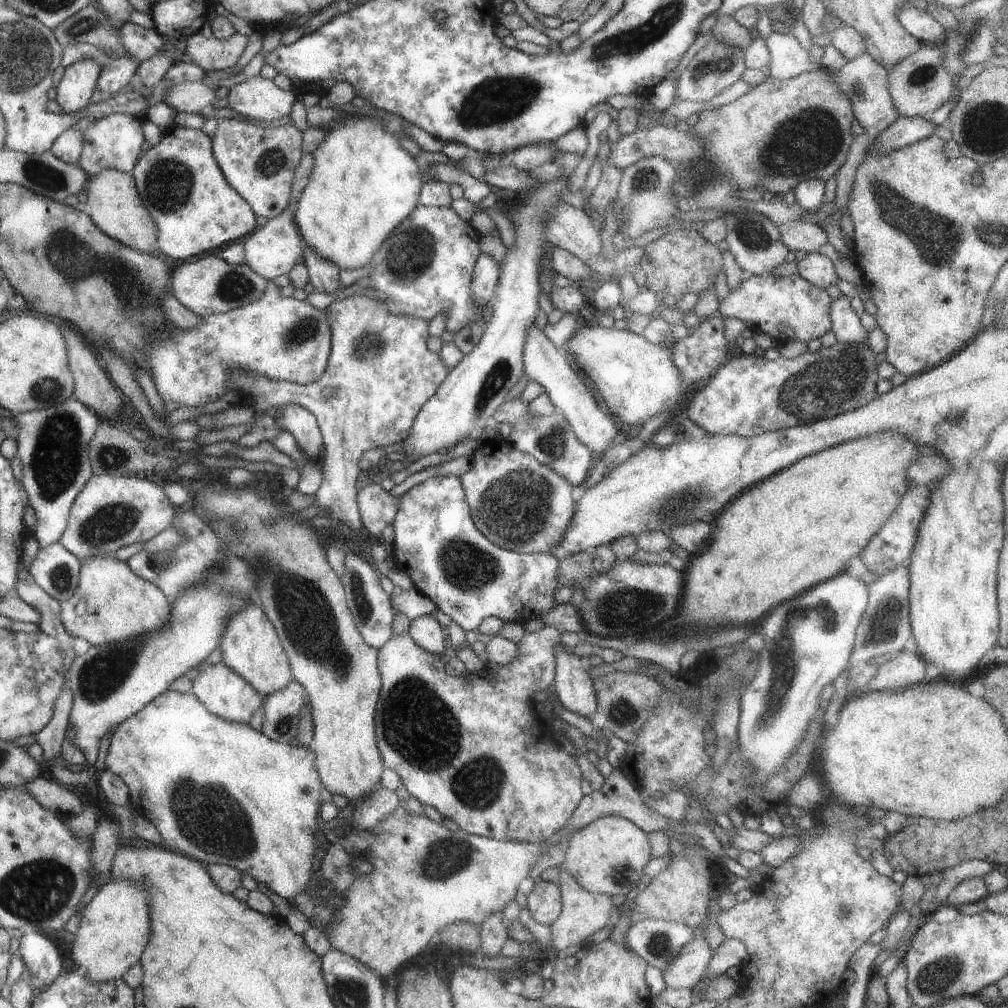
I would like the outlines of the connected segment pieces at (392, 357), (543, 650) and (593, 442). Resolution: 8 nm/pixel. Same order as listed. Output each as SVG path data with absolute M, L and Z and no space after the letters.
M351 294L336 299L323 312L327 314L327 322L331 330L331 338L329 338L331 346L329 346L325 370L317 380L309 384L297 385L291 382L273 382L269 378L247 374L247 370L245 374L231 370L231 386L237 386L245 392L249 390L257 402L256 409L259 412L271 406L295 404L313 414L323 440L323 450L318 461L323 480L321 486L315 490L310 506L322 512L324 518L343 522L350 534L349 541L356 543L359 554L369 559L368 550L371 541L362 529L360 513L356 505L355 480L361 471L357 460L365 450L403 442L403 438L407 438L409 434L415 414L443 382L450 368L443 364L439 353L433 353L425 347L425 340L428 338L428 323L425 320L409 318L403 314L391 314L377 300L361 294Z
M543 626L538 632L525 633L523 638L517 642L517 656L509 664L499 665L497 672L491 672L492 678L479 676L477 673L468 673L461 676L453 676L446 672L445 664L455 656L456 648L448 647L441 654L429 654L423 648L415 646L413 640L407 634L401 636L391 636L381 648L377 649L377 672L379 673L379 692L374 708L374 734L375 742L379 756L381 756L382 766L386 769L393 770L399 776L400 782L407 789L407 792L420 802L424 807L429 806L439 812L443 818L455 822L459 830L467 834L489 837L495 840L515 841L515 842L543 842L544 838L553 836L555 832L561 830L567 820L571 818L571 813L579 804L583 795L579 787L581 772L578 764L575 764L575 758L567 756L561 748L553 746L547 738L541 738L537 732L535 722L538 712L533 707L533 703L527 694L534 692L536 688L547 690L552 684L554 677L554 646L559 642L560 633L553 626Z
M531 324L525 332L525 344L523 344L523 372L531 381L539 382L547 393L549 402L561 412L561 416L567 420L573 436L581 444L584 444L594 454L595 457L604 453L617 434L617 428L613 424L611 414L601 410L587 386L581 382L581 376L577 370L569 364L565 355L547 338L541 329Z

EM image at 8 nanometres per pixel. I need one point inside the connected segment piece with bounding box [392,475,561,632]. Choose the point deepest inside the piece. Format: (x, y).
(468, 578)

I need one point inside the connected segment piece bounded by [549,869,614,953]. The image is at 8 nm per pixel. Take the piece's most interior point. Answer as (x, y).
(582, 913)

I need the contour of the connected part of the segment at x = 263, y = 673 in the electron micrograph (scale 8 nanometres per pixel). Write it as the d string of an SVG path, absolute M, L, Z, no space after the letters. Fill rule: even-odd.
M254 599L227 620L218 646L221 650L220 662L247 682L257 694L265 696L267 692L283 688L291 680L288 660L279 638Z

